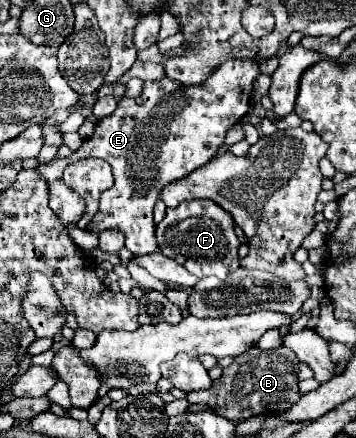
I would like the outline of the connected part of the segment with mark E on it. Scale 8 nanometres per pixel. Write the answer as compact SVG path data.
M234 59L218 65L202 85L178 85L178 81L170 81L168 77L146 81L142 103L122 99L112 115L96 123L94 135L84 139L78 151L66 159L54 159L36 167L48 183L50 209L60 217L64 227L77 224L85 211L85 203L62 183L62 171L68 161L84 157L106 159L114 173L114 187L104 191L100 211L90 221L88 231L122 231L126 237L126 249L134 255L158 251L152 209L160 199L158 193L162 193L162 185L186 177L186 173L192 173L216 155L218 147L224 143L226 131L250 111L252 81L258 75L260 69L256 61Z

